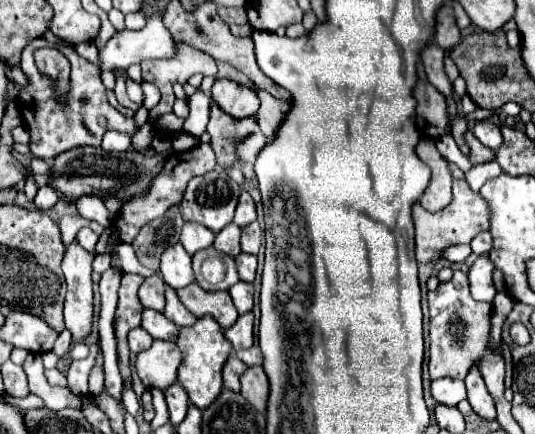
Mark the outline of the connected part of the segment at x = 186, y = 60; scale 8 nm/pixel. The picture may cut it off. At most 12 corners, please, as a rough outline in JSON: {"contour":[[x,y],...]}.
{"contour":[[182,42],[172,58],[144,60],[142,80],[162,92],[150,118],[172,112],[172,86],[198,72],[214,76],[216,60]]}

